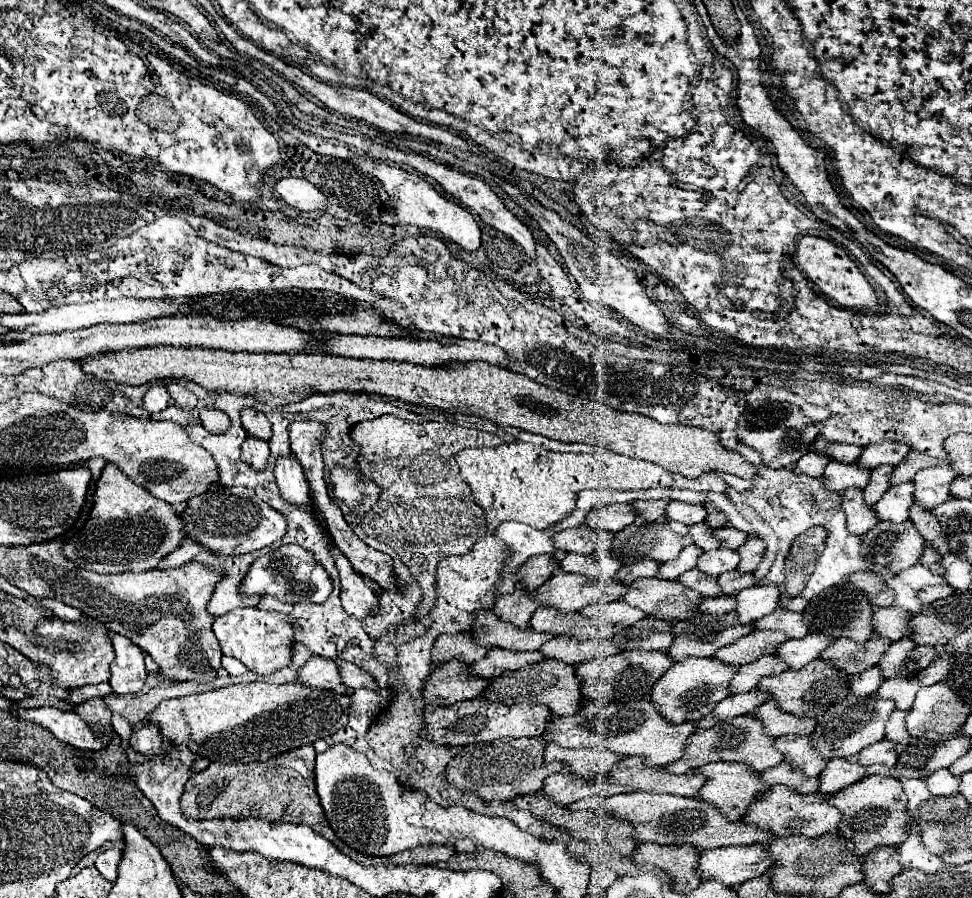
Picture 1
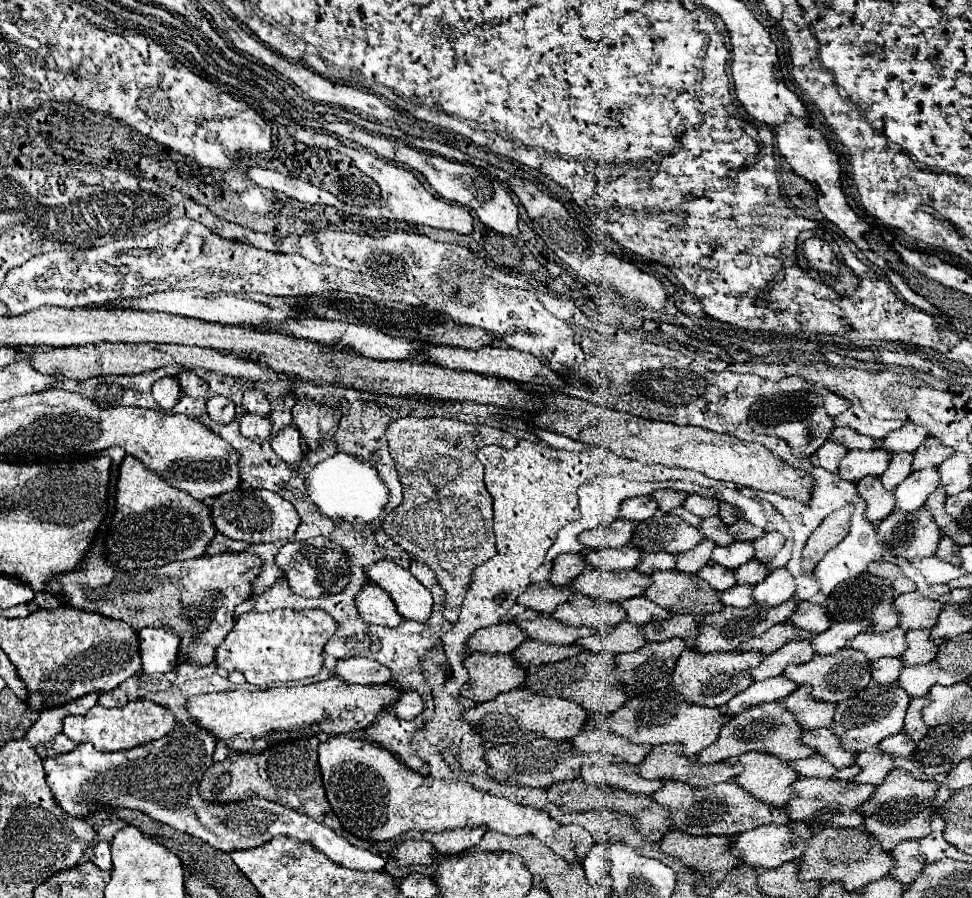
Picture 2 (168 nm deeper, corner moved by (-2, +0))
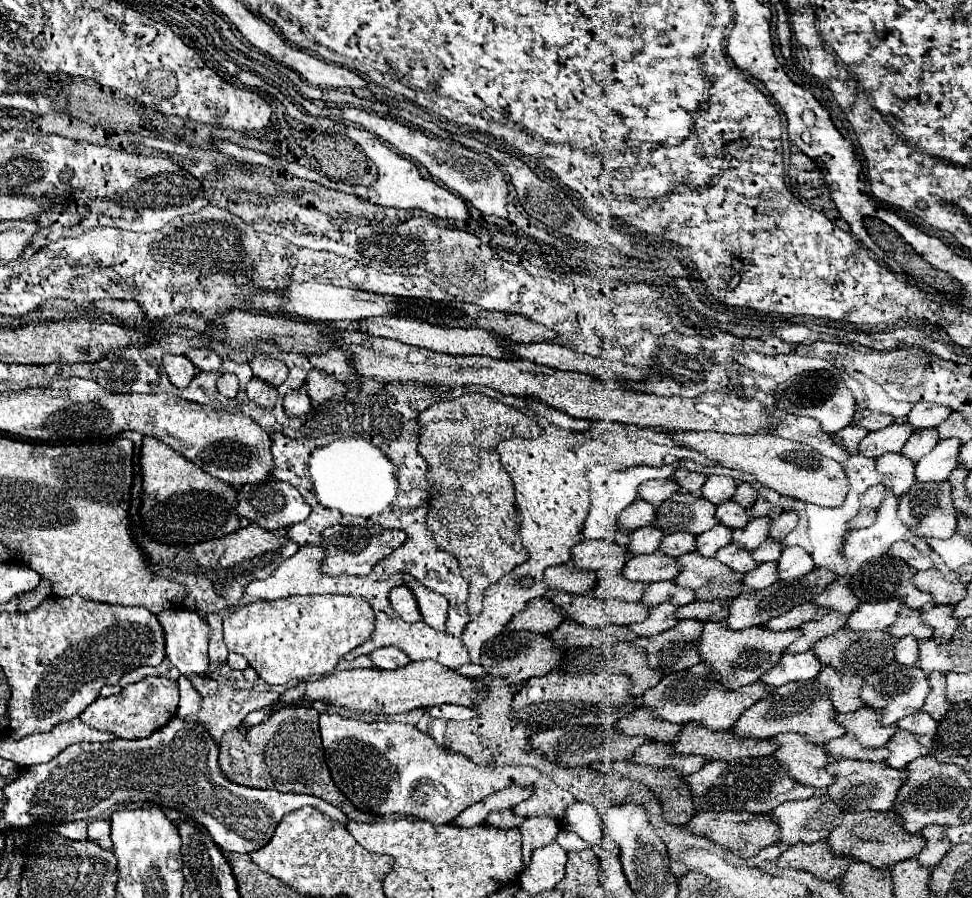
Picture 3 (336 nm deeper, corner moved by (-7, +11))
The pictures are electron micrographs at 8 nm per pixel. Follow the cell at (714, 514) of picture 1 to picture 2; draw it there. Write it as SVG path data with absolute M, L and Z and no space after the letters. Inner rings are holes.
M720 502L720 518L726 520L726 524L734 524L738 520L738 510L726 502Z

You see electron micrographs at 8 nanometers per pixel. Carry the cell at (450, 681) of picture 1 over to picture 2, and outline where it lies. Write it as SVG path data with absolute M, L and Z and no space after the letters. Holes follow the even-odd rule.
M472 652L466 658L470 680L462 686L462 694L474 702L486 702L502 692L510 692L524 682L526 670L512 654Z

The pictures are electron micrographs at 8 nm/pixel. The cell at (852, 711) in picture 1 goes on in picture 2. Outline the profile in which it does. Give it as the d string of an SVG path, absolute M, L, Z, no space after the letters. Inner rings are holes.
M870 682L868 688L864 688L850 700L838 704L838 712L834 716L832 728L842 736L844 748L850 748L852 752L864 752L866 748L878 746L886 736L902 732L908 704L910 704L910 696L896 682L892 686Z

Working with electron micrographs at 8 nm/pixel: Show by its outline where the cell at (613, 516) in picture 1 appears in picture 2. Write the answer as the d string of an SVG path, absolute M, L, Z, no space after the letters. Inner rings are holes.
M638 496L638 498L628 498L622 502L620 508L620 518L624 520L648 520L650 516L654 516L658 510L658 504L650 498L650 496Z

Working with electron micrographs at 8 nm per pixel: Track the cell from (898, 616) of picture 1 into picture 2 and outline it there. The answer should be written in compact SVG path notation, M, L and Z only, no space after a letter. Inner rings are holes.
M906 592L900 594L894 600L894 608L898 608L902 622L902 630L914 630L914 628L932 628L944 610L944 604L932 598L922 596L920 592Z

